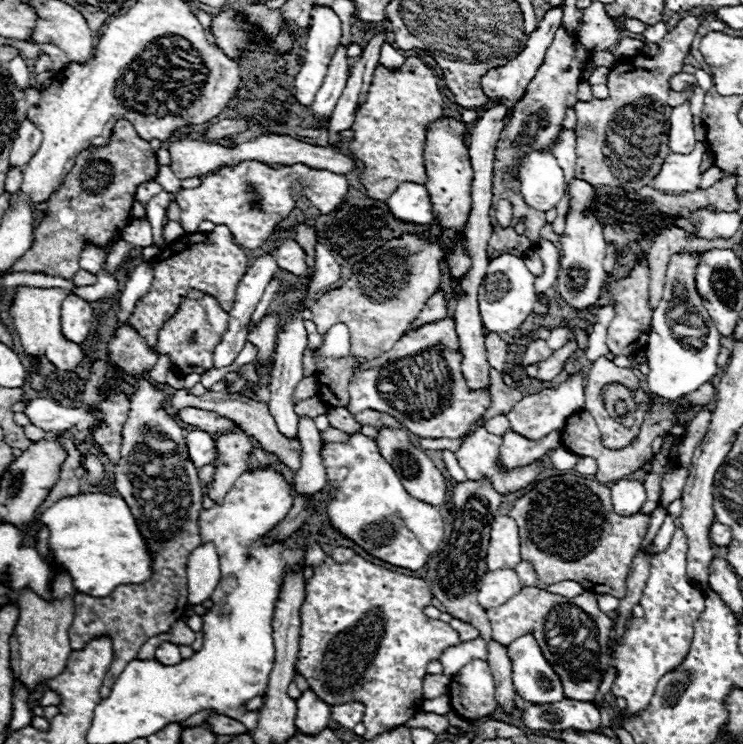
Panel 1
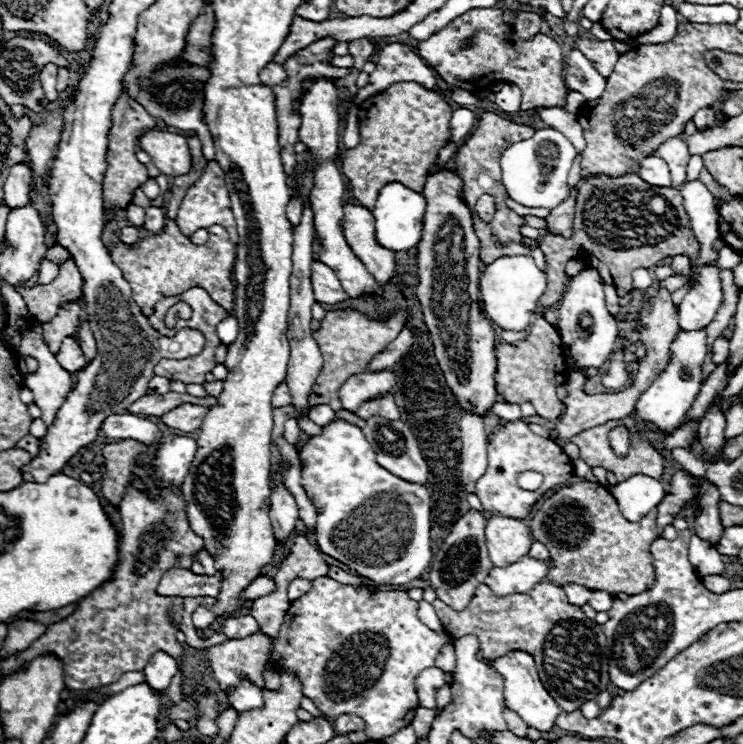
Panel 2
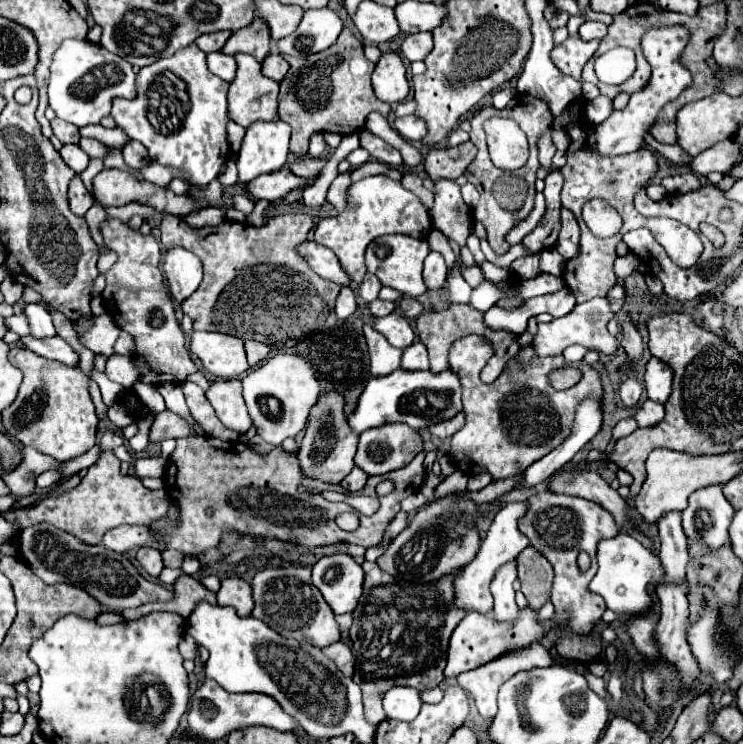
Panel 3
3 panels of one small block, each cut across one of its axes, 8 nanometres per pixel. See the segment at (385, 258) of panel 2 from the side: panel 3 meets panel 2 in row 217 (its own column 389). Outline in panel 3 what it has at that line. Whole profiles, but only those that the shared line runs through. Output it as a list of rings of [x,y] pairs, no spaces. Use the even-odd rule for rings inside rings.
[[[364,326],[364,338],[370,352],[370,372],[372,376],[386,376],[400,366],[402,350],[388,344],[388,340],[374,330],[372,326]]]

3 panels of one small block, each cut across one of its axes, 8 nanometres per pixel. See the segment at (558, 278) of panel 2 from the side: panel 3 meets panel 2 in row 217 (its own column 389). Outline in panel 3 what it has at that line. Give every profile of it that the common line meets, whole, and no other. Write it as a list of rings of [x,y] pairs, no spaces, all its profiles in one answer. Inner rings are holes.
[[[364,562],[364,590],[360,596],[360,602],[356,610],[352,612],[352,626],[350,626],[350,640],[352,650],[356,656],[356,670],[352,680],[360,686],[364,694],[364,716],[370,724],[378,726],[382,720],[386,720],[384,708],[382,708],[382,696],[392,686],[412,686],[420,692],[428,688],[436,688],[442,682],[442,670],[444,670],[444,658],[448,650],[448,638],[456,624],[464,618],[460,610],[452,610],[452,578],[442,578],[434,584],[416,584],[416,590],[410,582],[398,580],[378,568],[376,562]]]

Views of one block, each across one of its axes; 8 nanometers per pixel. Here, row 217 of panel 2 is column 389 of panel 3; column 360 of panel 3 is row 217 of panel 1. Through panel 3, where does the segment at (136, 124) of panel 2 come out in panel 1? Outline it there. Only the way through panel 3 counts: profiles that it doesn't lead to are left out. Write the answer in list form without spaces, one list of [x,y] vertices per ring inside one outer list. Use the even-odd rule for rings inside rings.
[[[118,120],[114,124],[112,138],[106,146],[92,146],[92,148],[82,150],[82,154],[78,154],[74,168],[64,178],[64,184],[46,202],[48,210],[44,212],[44,216],[36,228],[34,246],[20,258],[20,262],[16,262],[12,272],[26,270],[26,272],[50,274],[50,276],[60,276],[60,278],[72,280],[80,269],[78,262],[84,244],[90,242],[90,244],[104,246],[112,238],[116,238],[124,230],[126,222],[130,220],[130,208],[134,202],[136,188],[142,182],[154,180],[156,172],[158,172],[158,162],[156,162],[156,154],[154,154],[152,146],[136,134],[134,126],[128,120]]]

